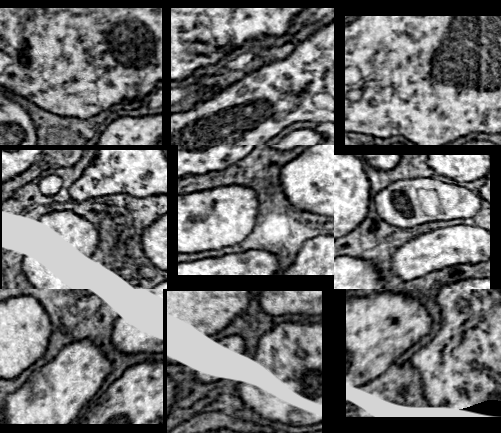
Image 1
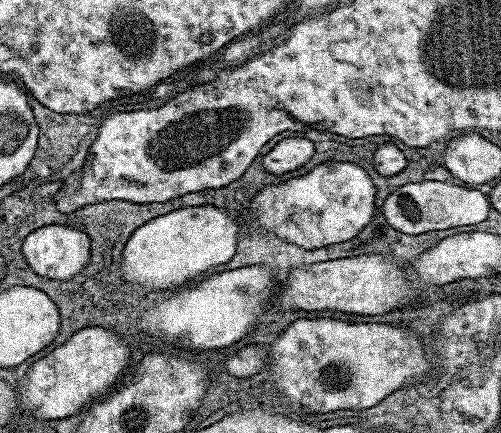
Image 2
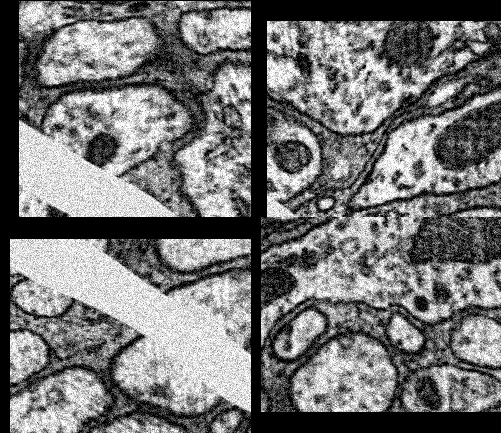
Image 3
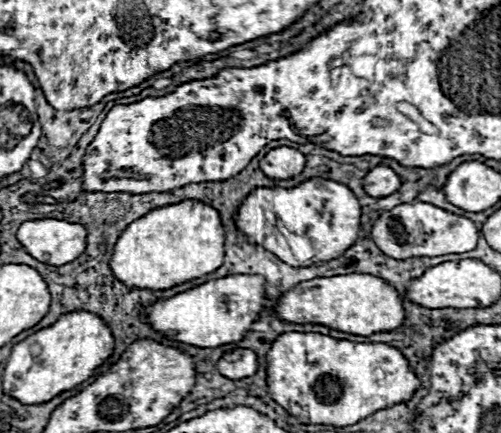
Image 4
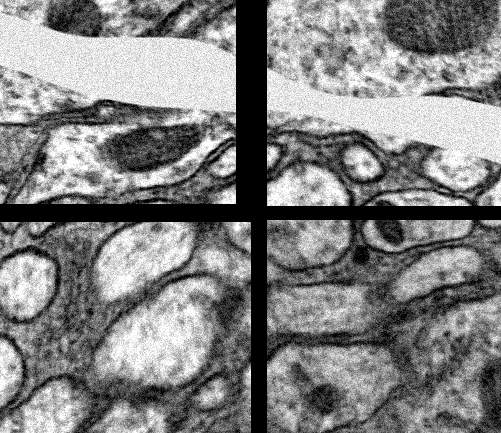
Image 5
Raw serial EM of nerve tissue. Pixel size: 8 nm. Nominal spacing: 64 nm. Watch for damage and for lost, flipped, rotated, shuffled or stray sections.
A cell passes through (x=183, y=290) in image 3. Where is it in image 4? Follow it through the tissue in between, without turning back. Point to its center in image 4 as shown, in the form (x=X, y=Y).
(x=213, y=315)

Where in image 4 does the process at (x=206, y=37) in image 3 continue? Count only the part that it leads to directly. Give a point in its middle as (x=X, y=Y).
(x=464, y=284)

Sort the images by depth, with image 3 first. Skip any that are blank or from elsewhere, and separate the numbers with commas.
3, 1, 5, 2, 4

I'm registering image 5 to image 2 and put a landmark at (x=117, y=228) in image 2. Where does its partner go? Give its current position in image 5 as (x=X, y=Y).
(x=83, y=248)

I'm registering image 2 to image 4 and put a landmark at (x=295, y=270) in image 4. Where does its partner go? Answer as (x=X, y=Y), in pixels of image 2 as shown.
(x=307, y=255)

